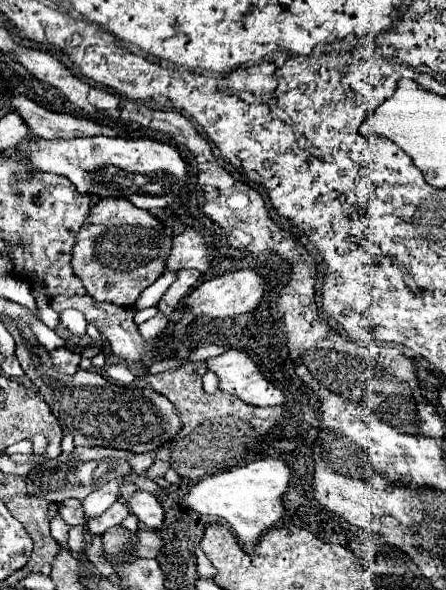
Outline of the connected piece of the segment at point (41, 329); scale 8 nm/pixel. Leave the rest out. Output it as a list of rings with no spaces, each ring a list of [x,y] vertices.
[[[32,321],[32,333],[34,333],[38,345],[44,347],[46,351],[52,351],[52,349],[64,345],[64,341],[52,329],[48,329],[42,321]]]

